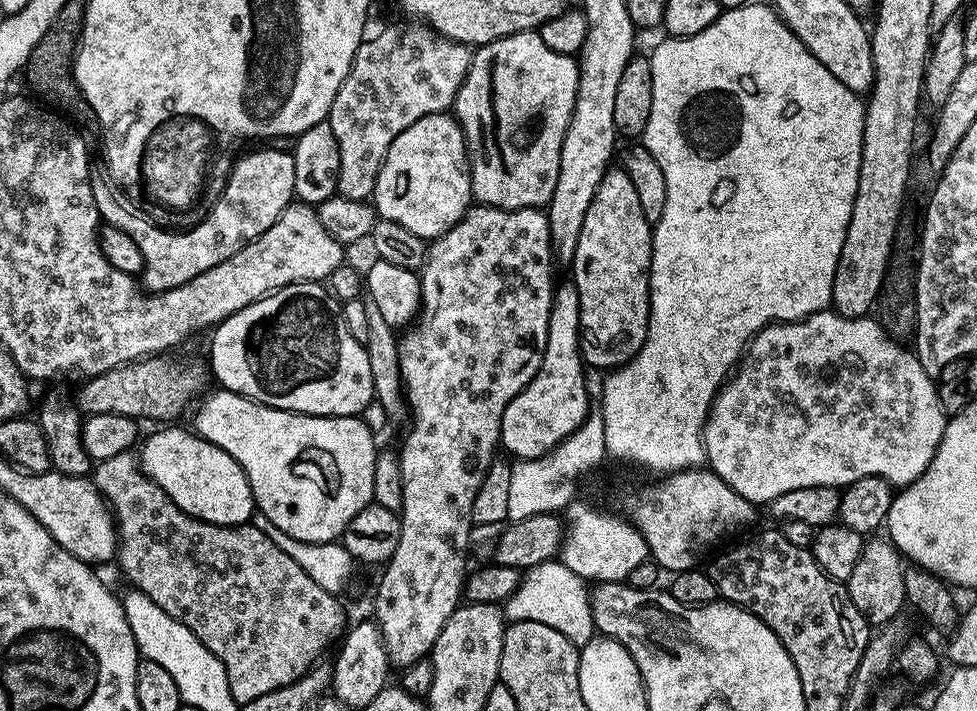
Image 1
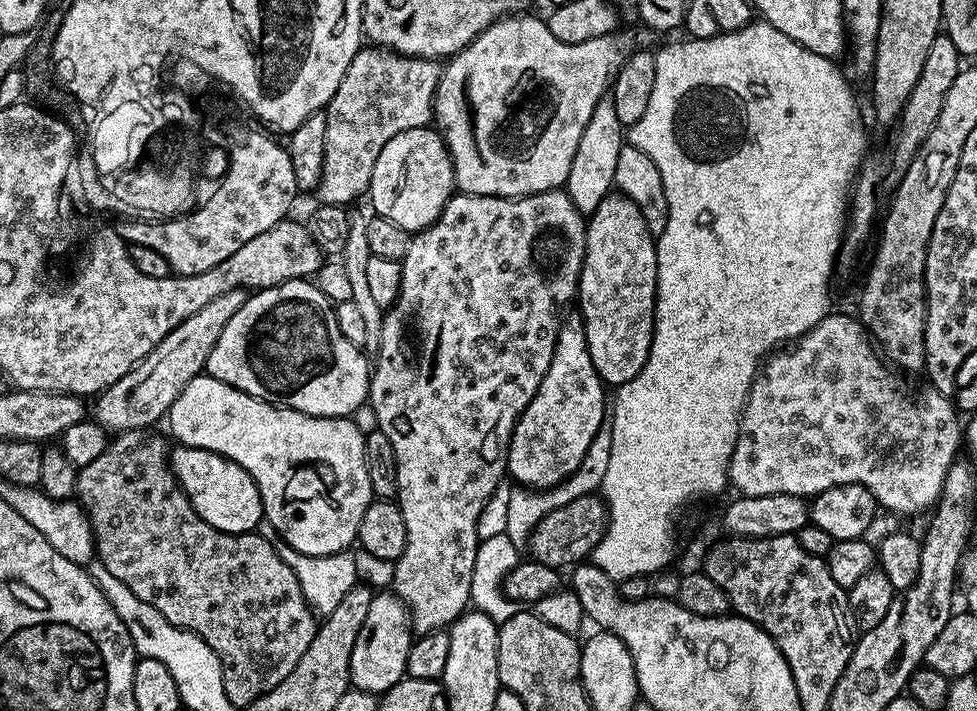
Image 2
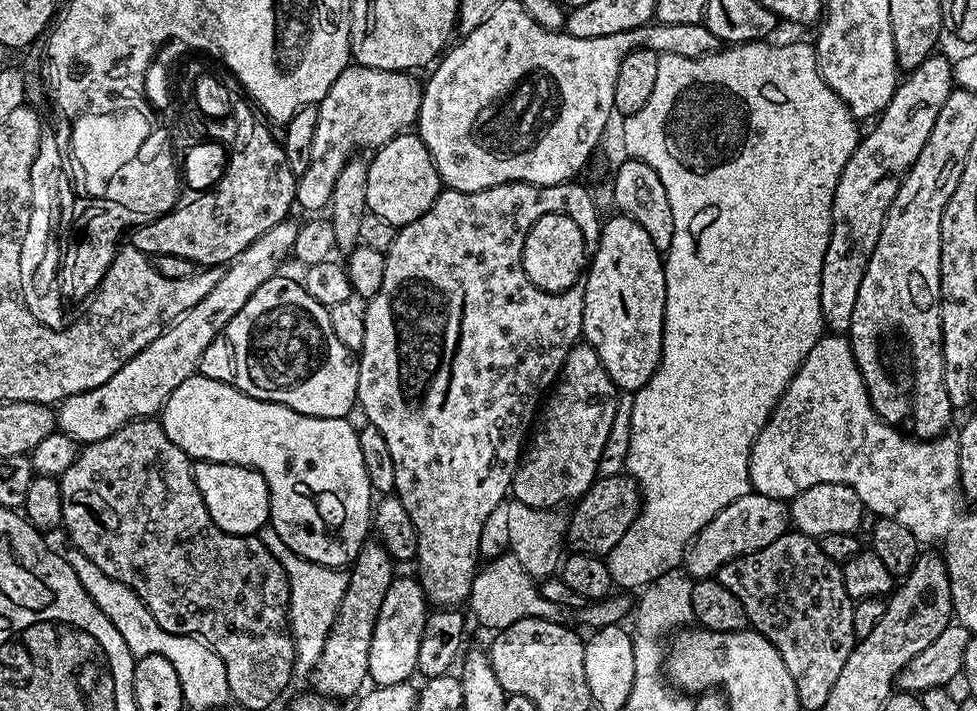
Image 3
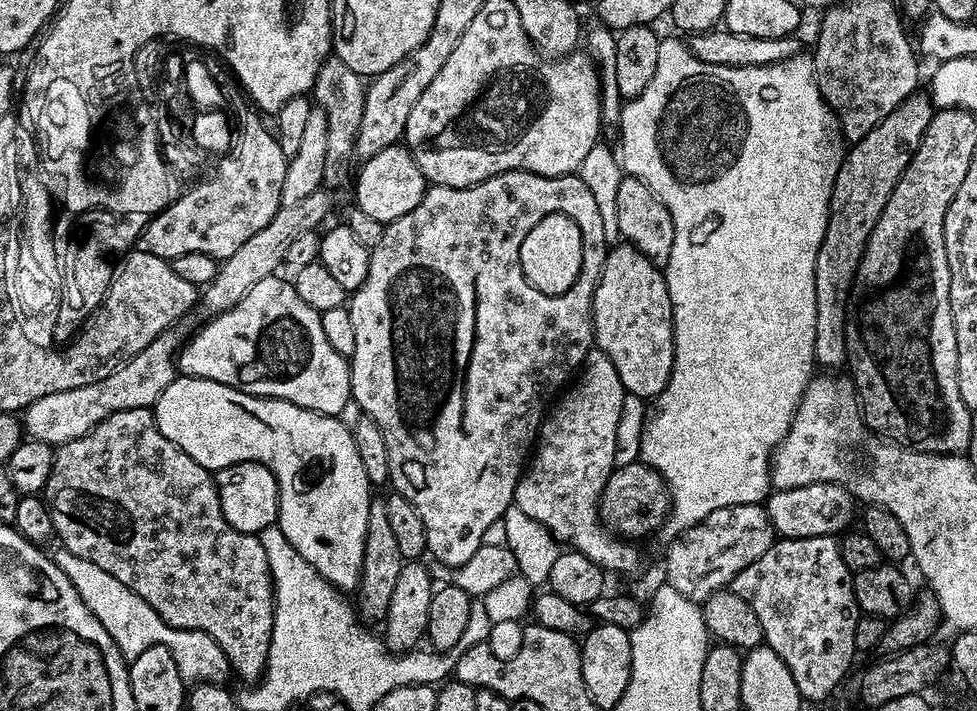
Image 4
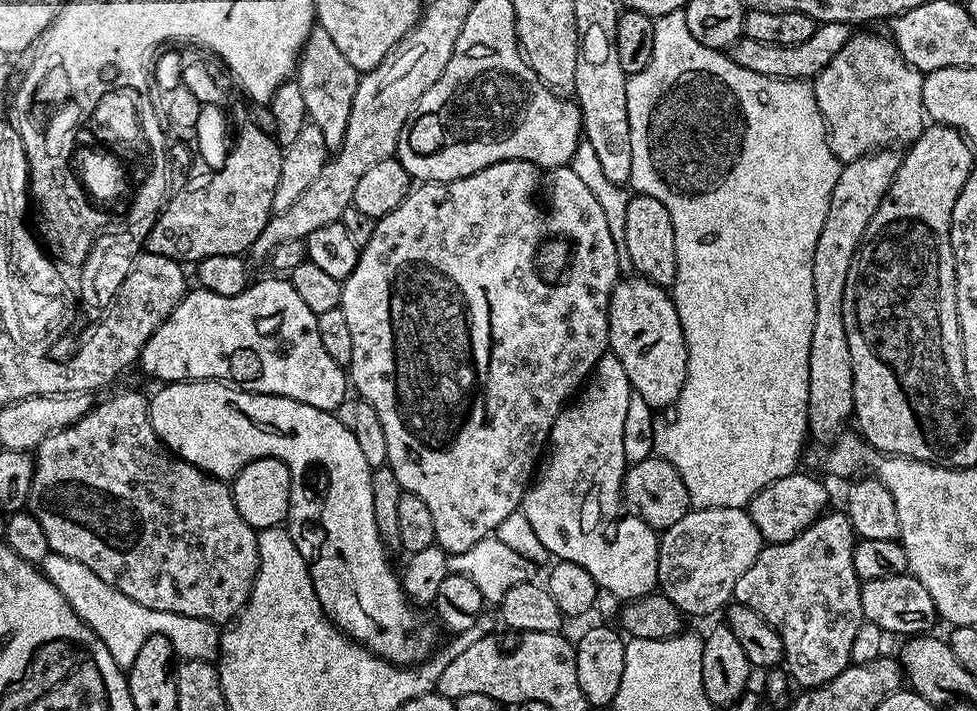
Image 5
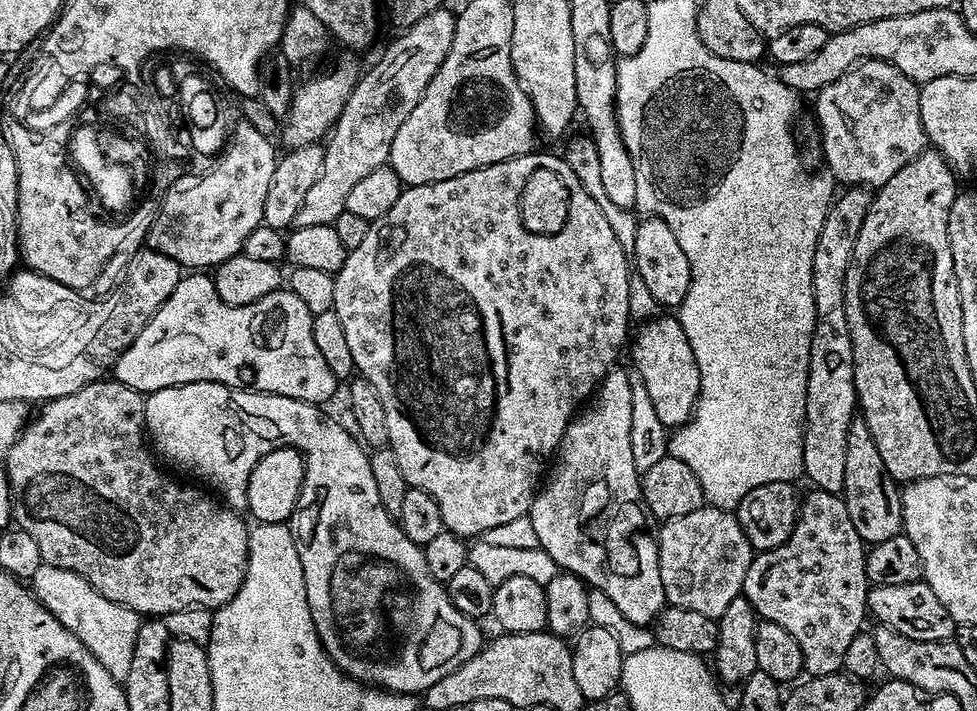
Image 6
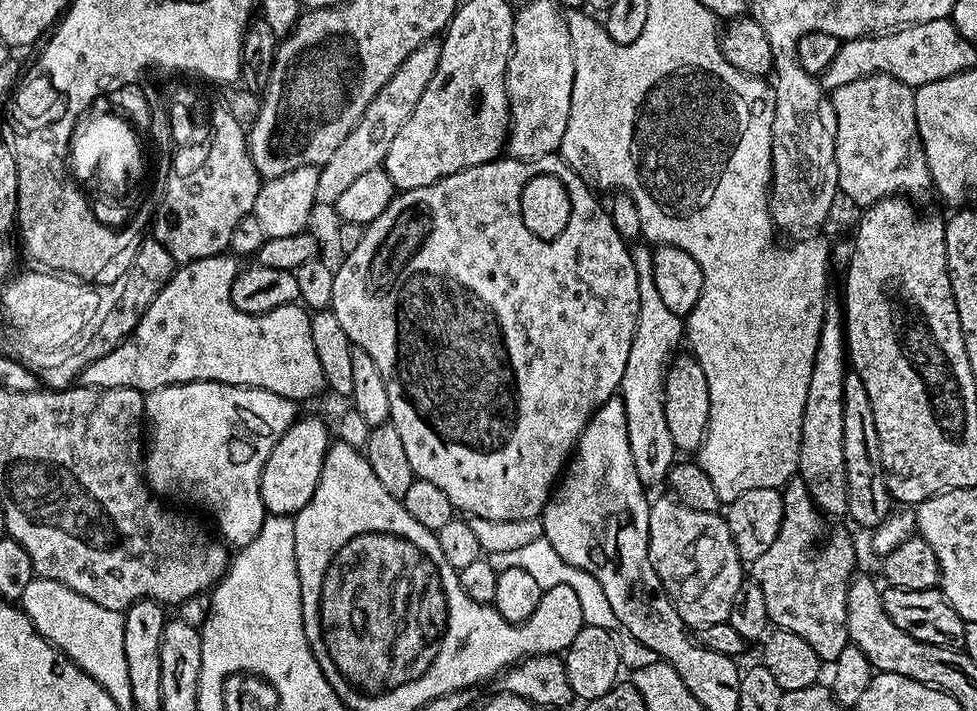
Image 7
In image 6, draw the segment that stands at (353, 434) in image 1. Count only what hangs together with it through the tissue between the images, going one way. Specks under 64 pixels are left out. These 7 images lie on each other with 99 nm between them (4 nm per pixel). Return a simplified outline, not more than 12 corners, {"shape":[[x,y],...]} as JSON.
{"shape":[[147,393],[161,457],[243,509],[297,448],[290,527],[345,676],[423,694],[486,636],[304,400]]}

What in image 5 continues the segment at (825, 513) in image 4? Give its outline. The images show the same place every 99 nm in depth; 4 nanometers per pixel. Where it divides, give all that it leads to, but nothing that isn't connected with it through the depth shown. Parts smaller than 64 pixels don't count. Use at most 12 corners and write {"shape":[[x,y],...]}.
{"shape":[[803,470],[746,505],[768,544],[798,538],[829,511],[828,488]]}

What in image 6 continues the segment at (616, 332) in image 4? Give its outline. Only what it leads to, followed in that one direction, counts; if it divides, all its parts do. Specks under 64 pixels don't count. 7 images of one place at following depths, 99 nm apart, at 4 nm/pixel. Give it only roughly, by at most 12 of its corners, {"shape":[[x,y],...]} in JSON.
{"shape":[[675,315],[636,340],[634,372],[665,428],[687,424],[698,362]]}

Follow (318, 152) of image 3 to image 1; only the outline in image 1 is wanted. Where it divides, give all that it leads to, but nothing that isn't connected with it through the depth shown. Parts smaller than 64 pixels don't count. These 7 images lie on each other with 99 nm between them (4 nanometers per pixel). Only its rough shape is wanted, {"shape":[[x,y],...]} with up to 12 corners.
{"shape":[[424,22],[361,43],[328,111],[339,195],[449,111],[473,49]]}

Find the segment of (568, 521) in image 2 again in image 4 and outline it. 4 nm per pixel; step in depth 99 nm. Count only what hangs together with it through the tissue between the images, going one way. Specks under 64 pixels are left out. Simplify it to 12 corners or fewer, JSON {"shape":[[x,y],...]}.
{"shape":[[643,462],[613,468],[604,527],[632,542],[659,533],[668,483]]}

